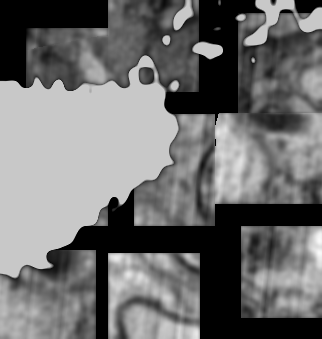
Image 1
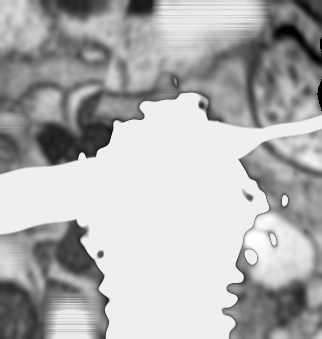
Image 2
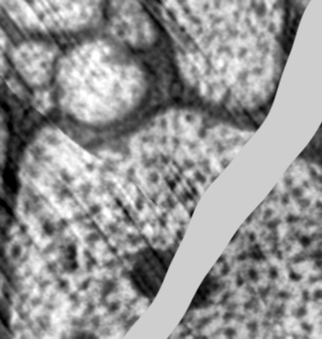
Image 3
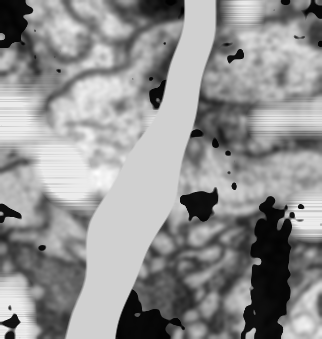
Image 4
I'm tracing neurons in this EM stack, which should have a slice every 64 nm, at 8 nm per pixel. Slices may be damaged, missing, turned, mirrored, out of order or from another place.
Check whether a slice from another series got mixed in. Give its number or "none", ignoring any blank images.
3

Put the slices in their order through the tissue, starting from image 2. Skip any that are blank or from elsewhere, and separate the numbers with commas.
2, 1, 4

